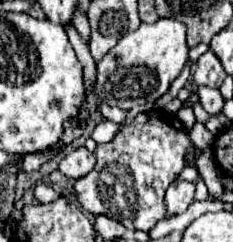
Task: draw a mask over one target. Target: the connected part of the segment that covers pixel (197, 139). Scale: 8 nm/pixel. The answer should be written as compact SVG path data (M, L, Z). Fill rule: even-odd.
M199 122L189 130L189 136L191 136L193 146L199 148L199 150L211 148L211 146L213 146L213 140L215 140L215 136L213 136L203 124L199 124Z

